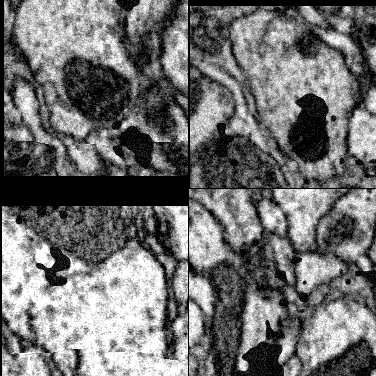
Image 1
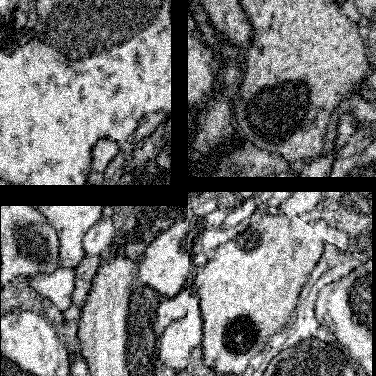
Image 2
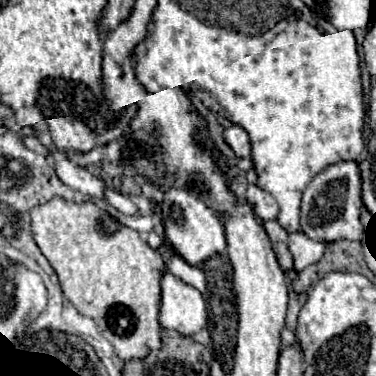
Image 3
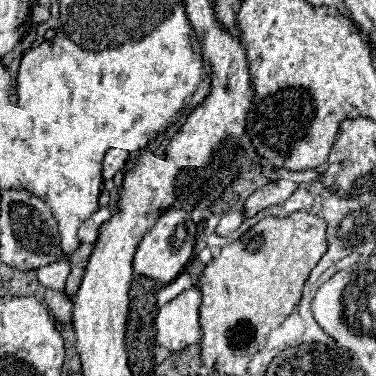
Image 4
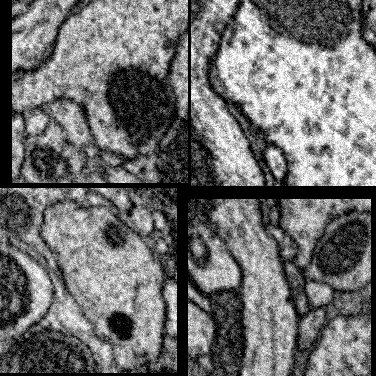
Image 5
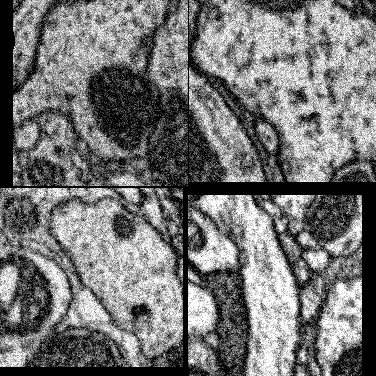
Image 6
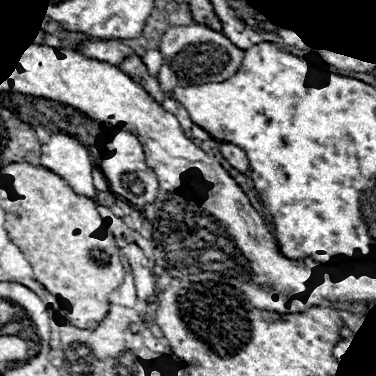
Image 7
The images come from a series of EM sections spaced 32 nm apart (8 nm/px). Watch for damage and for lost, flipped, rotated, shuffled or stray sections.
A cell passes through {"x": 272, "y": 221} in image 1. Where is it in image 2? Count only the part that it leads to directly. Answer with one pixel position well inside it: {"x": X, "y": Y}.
{"x": 97, "y": 239}

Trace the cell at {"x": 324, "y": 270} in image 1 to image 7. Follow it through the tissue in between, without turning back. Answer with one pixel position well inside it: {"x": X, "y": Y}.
{"x": 152, "y": 57}

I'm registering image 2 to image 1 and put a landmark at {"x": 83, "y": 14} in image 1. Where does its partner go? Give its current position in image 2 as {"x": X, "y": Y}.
{"x": 294, "y": 36}

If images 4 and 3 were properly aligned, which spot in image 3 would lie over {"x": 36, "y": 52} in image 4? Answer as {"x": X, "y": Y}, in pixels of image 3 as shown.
{"x": 311, "y": 30}

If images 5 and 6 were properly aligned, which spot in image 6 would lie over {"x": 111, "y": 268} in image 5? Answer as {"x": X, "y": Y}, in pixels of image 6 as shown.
{"x": 124, "y": 258}

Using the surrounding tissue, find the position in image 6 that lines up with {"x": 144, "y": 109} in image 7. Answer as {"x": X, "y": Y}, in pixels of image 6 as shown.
{"x": 268, "y": 250}

